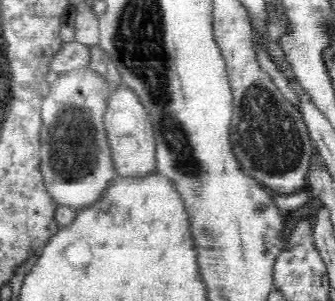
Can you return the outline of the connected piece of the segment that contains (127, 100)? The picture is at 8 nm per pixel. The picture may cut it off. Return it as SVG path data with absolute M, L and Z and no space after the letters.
M125 86L110 91L107 99L103 126L111 151L111 162L119 177L150 177L157 173L156 146L146 108L138 101L134 91Z

